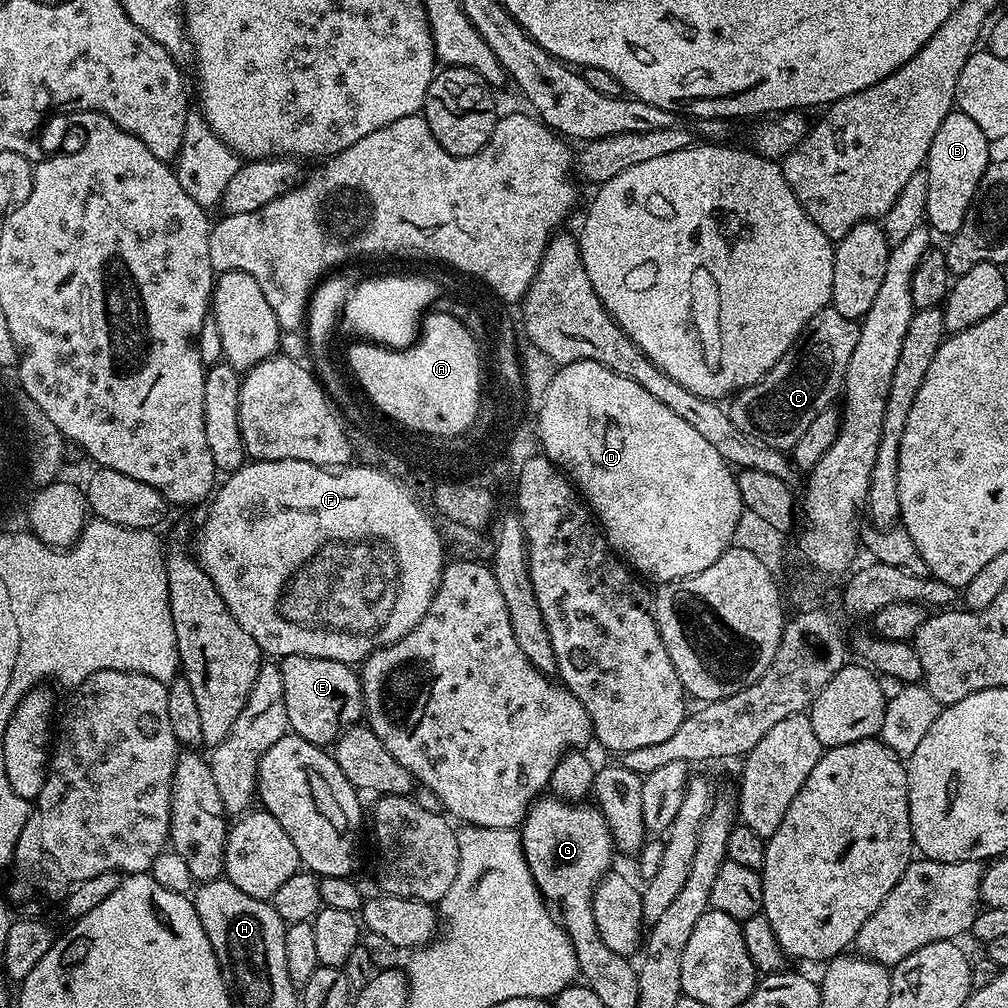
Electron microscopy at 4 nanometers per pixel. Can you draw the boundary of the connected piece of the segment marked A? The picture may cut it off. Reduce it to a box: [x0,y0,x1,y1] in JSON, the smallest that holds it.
[351,311,482,432]

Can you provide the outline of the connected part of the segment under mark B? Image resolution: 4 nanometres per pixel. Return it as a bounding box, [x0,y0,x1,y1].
[926,110,990,234]

